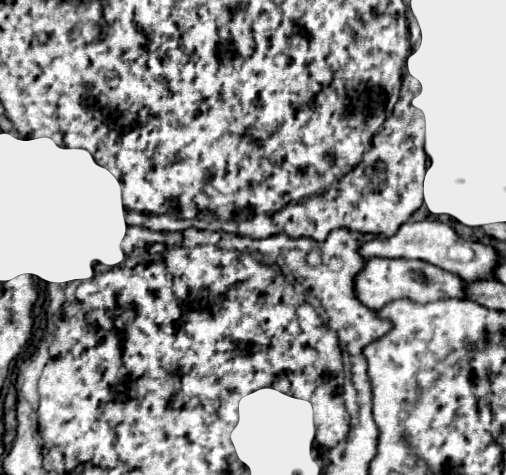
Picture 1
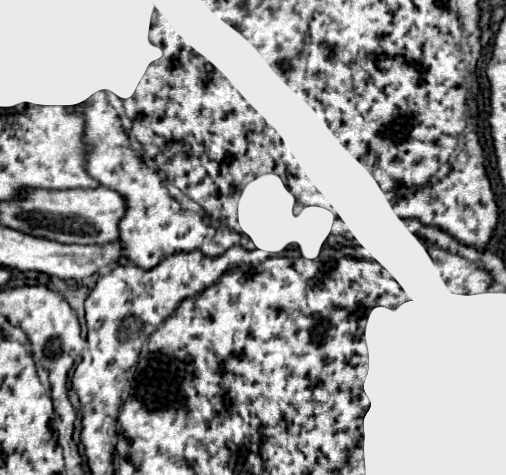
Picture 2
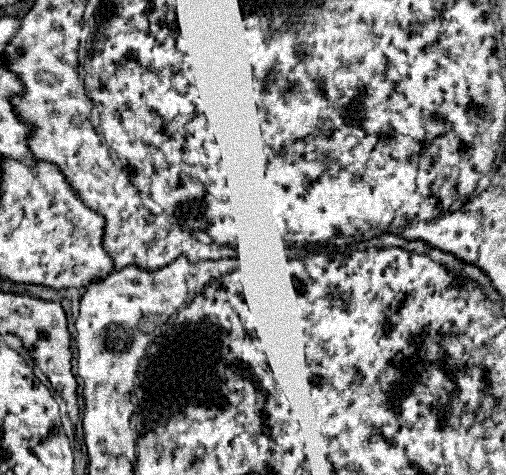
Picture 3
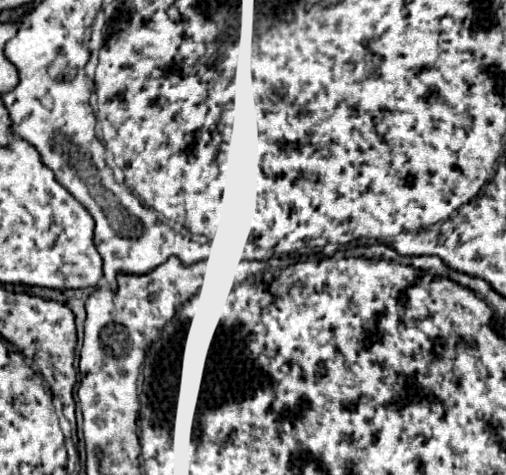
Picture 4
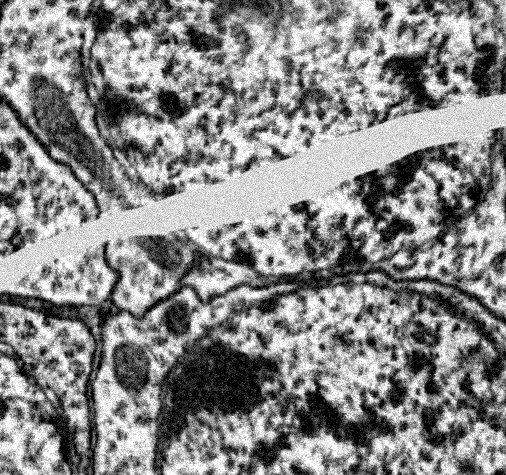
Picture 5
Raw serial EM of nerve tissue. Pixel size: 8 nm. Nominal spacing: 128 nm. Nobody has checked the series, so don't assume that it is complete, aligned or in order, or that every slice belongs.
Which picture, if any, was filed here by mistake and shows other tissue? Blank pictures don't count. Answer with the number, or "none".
none

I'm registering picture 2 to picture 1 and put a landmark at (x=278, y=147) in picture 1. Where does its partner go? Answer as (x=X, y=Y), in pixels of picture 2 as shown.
(x=230, y=338)

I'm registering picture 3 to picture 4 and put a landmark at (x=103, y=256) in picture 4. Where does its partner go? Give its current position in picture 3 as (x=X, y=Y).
(x=105, y=259)

